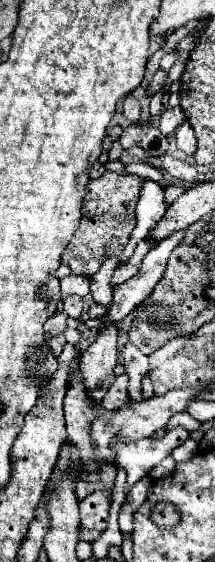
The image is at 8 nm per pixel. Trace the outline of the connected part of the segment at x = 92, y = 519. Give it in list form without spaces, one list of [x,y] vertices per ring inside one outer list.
[[[94,492],[84,500],[80,500],[80,530],[78,530],[80,540],[92,542],[106,530],[110,498],[112,492],[108,496],[104,496],[104,492]]]

